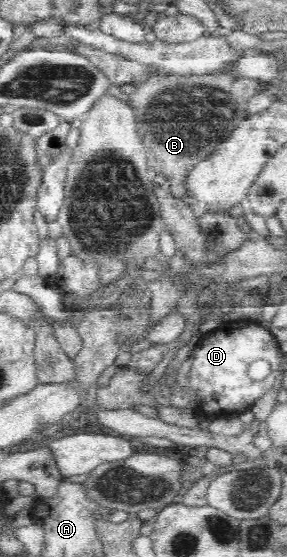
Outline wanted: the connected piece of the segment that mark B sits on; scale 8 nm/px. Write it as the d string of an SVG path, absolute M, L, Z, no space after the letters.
M153 68L146 69L146 77L134 79L119 87L127 105L134 111L137 121L137 131L144 144L150 150L148 166L153 174L164 176L170 184L172 195L186 206L205 211L205 203L197 201L190 195L190 173L226 140L226 137L236 128L240 120L249 117L247 104L260 91L266 90L258 79L247 75L237 75L232 71L214 72L204 75L164 74Z

